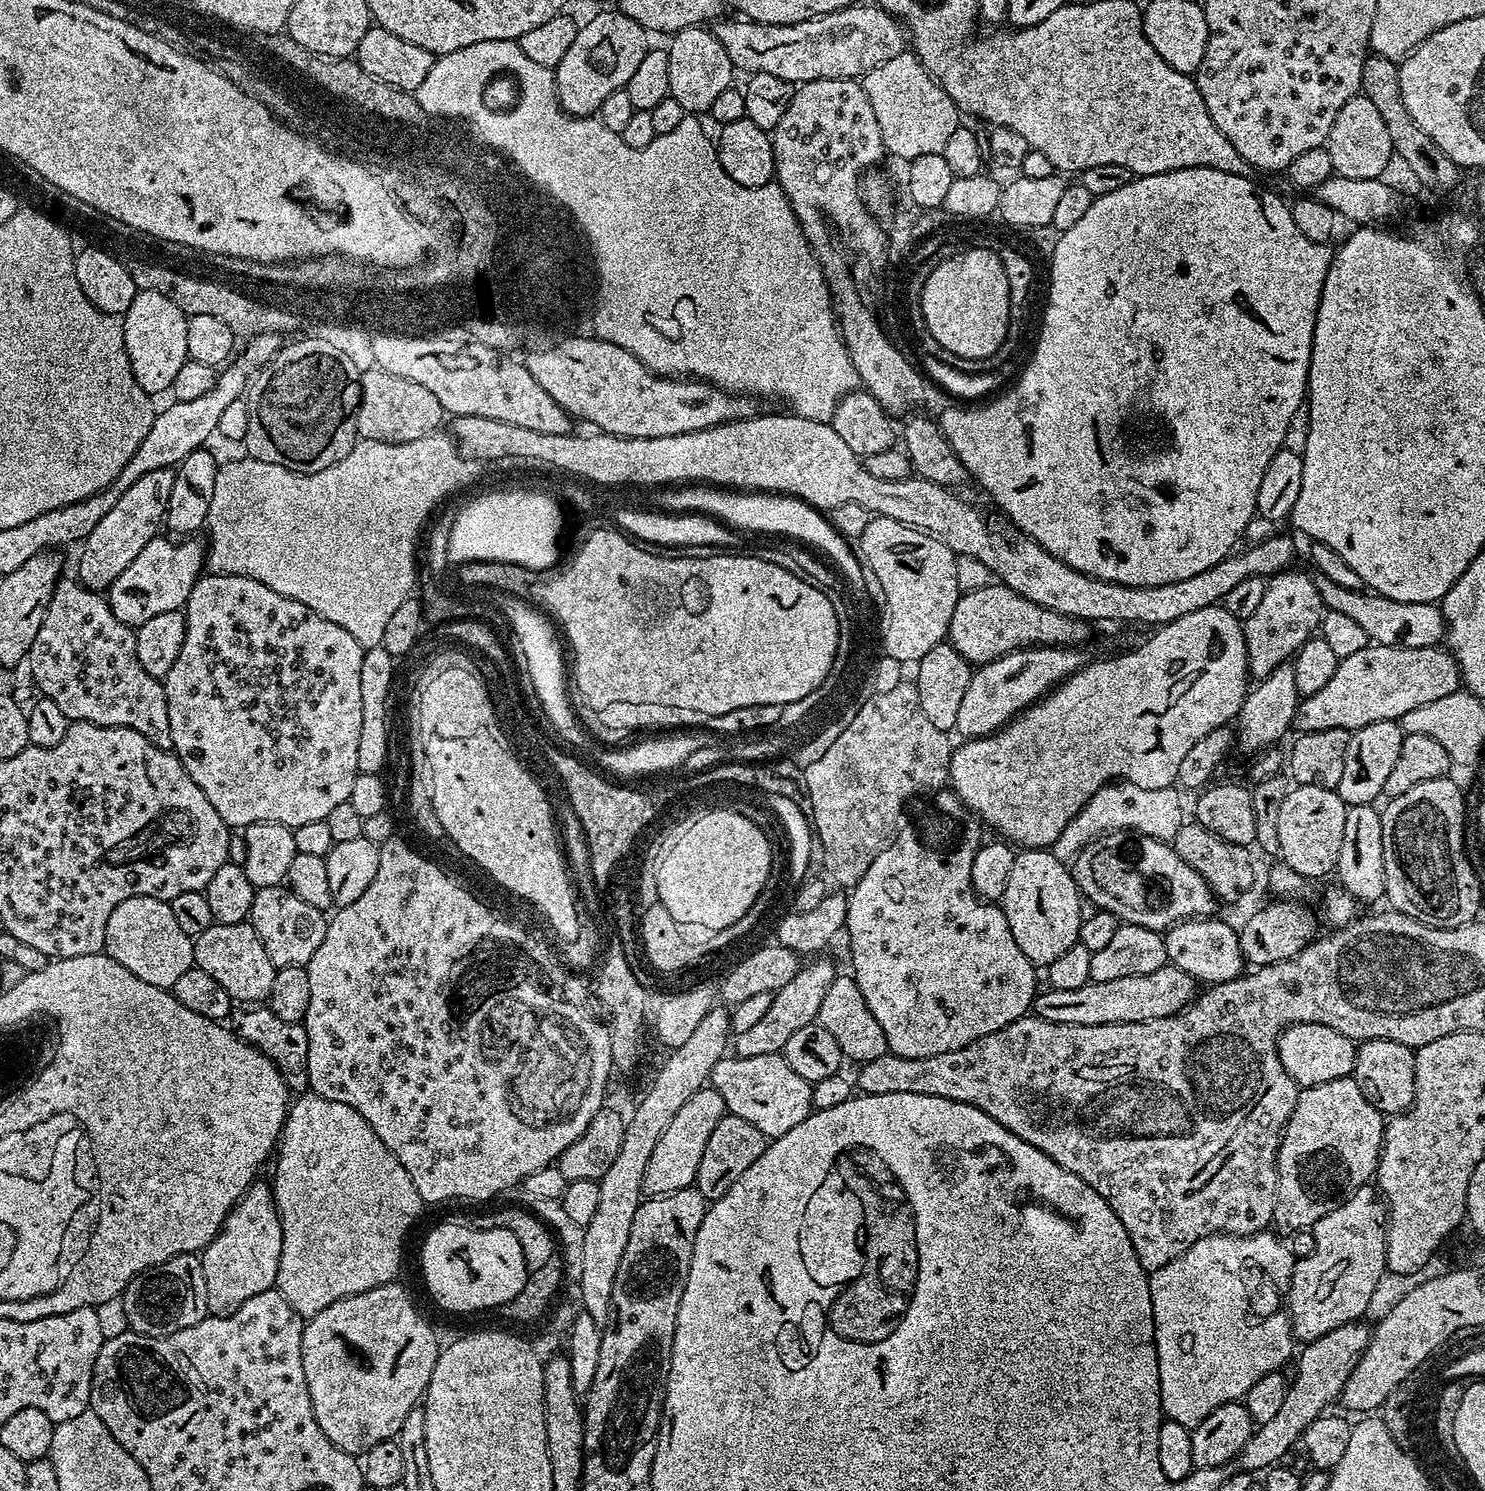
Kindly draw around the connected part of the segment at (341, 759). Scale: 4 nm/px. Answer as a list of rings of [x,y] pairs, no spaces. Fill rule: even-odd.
[[[201,575],[199,582],[190,590],[190,598],[184,613],[184,641],[182,650],[174,666],[162,678],[166,694],[166,714],[170,714],[171,751],[182,762],[186,774],[198,782],[198,790],[206,794],[210,806],[218,810],[218,818],[232,830],[243,830],[258,822],[278,822],[294,829],[306,826],[306,822],[324,820],[334,810],[350,798],[350,789],[354,787],[354,778],[360,775],[358,770],[358,738],[362,735],[362,658],[366,649],[349,634],[342,630],[338,622],[322,618],[310,606],[254,582],[254,578],[241,576]]]

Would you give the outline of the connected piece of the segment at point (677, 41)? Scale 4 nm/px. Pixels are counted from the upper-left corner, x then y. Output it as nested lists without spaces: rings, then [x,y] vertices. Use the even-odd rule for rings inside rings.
[[[707,27],[687,28],[675,33],[666,44],[670,62],[670,90],[668,95],[679,102],[685,114],[704,114],[714,106],[722,90],[733,87],[734,69],[730,54],[718,42],[718,38]]]

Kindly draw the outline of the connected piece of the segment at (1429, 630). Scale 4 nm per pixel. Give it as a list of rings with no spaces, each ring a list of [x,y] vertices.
[[[1317,575],[1315,582],[1325,609],[1347,614],[1358,626],[1362,626],[1362,630],[1366,630],[1371,643],[1399,648],[1434,648],[1445,639],[1444,615],[1440,613],[1439,603],[1394,602],[1371,590],[1346,590],[1346,586],[1338,586],[1338,582],[1330,582],[1330,578],[1322,575]]]

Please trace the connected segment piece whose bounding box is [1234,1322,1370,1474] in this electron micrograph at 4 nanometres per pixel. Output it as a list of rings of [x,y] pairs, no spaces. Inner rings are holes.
[[[1353,1322],[1338,1326],[1330,1334],[1317,1340],[1307,1341],[1300,1352],[1300,1361],[1296,1364],[1296,1377],[1290,1380],[1290,1387],[1282,1407],[1270,1422],[1259,1425],[1253,1431],[1250,1442],[1242,1446],[1242,1450],[1234,1461],[1235,1471],[1263,1473],[1269,1468],[1275,1468],[1280,1460],[1292,1447],[1301,1443],[1306,1426],[1314,1422],[1314,1418],[1325,1415],[1329,1411],[1328,1404],[1336,1404],[1340,1392],[1338,1390],[1338,1368],[1354,1370],[1360,1357],[1368,1348],[1370,1339],[1369,1325],[1364,1322]]]

